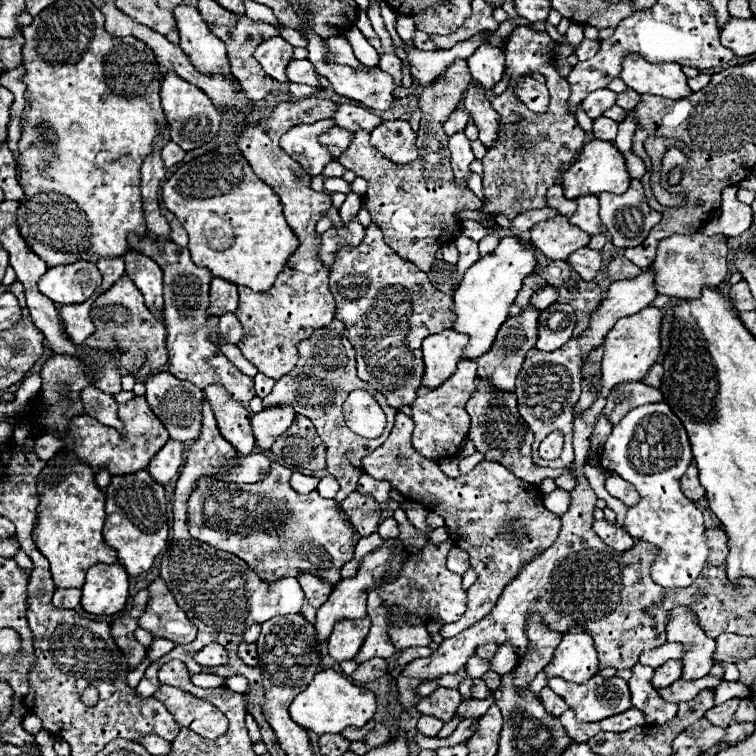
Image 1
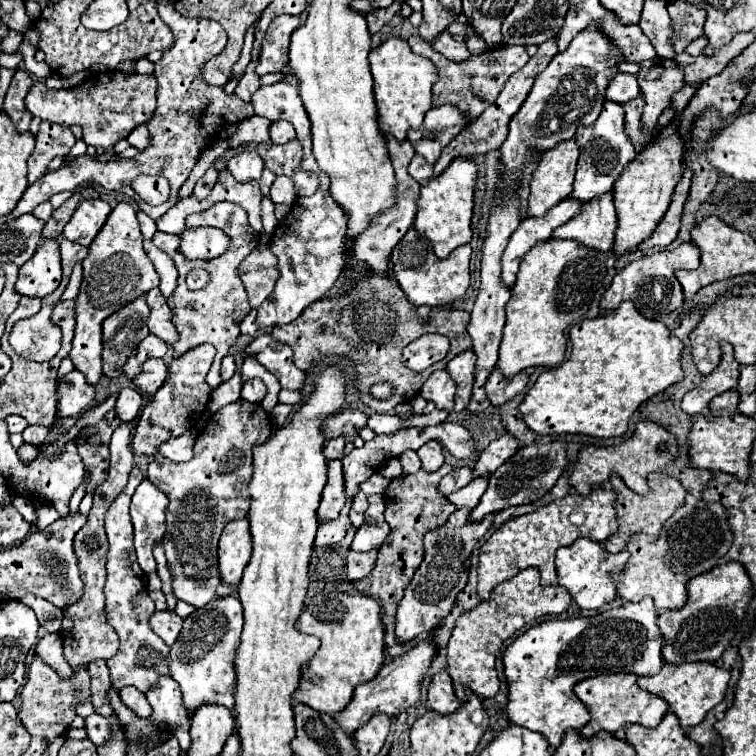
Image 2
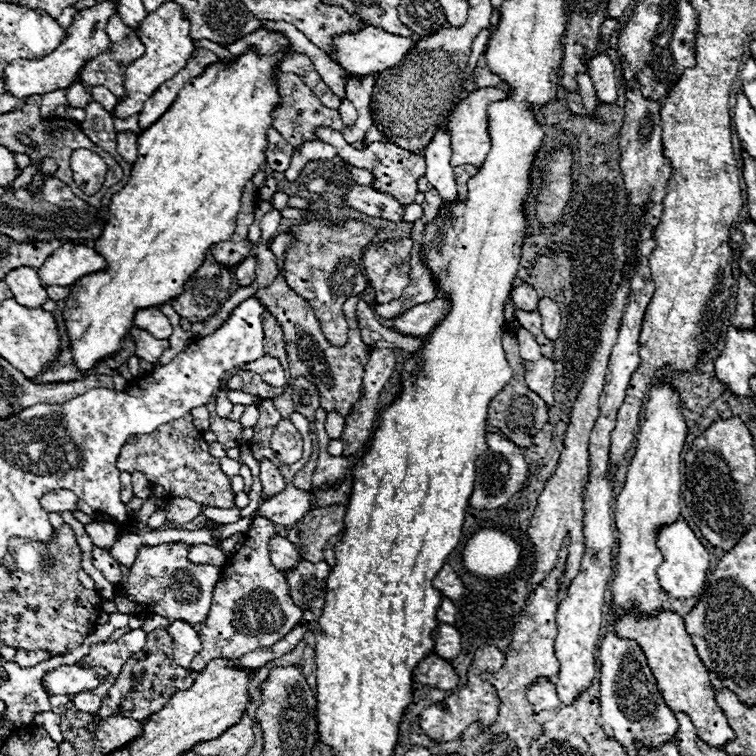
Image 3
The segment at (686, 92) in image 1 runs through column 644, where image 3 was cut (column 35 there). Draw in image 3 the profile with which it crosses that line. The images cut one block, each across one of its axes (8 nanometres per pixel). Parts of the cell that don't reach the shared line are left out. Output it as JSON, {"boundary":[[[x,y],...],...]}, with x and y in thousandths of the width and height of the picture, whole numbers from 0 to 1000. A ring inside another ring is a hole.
{"boundary":[[[135,3],[135,5],[127,5],[122,11],[111,11],[95,29],[95,34],[90,37],[90,48],[85,50],[85,56],[71,66],[66,69],[63,74],[53,77],[53,79],[19,79],[8,87],[5,93],[5,122],[19,127],[19,130],[34,130],[34,127],[42,127],[42,124],[63,124],[63,122],[71,122],[71,119],[82,119],[82,116],[90,116],[95,111],[95,106],[101,103],[106,87],[119,79],[122,74],[130,74],[132,69],[138,69],[138,63],[143,63],[146,53],[138,42],[140,37],[140,26],[146,26],[146,21],[153,19],[153,11],[151,11],[151,3]]]}

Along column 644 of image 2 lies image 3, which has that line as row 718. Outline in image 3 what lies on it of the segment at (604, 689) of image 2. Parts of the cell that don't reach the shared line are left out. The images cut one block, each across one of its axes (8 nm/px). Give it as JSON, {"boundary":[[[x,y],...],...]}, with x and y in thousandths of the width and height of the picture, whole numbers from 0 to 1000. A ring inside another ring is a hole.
{"boundary":[[[836,807],[833,812],[825,812],[820,820],[815,820],[812,836],[817,844],[839,847],[849,857],[884,937],[889,937],[892,942],[910,942],[910,947],[915,947],[915,955],[921,958],[923,974],[934,984],[958,987],[963,979],[971,979],[971,966],[963,960],[955,937],[944,926],[944,910],[937,899],[934,881],[923,870],[915,844],[905,833],[905,820],[899,812],[873,807],[868,815],[847,815]]]}

